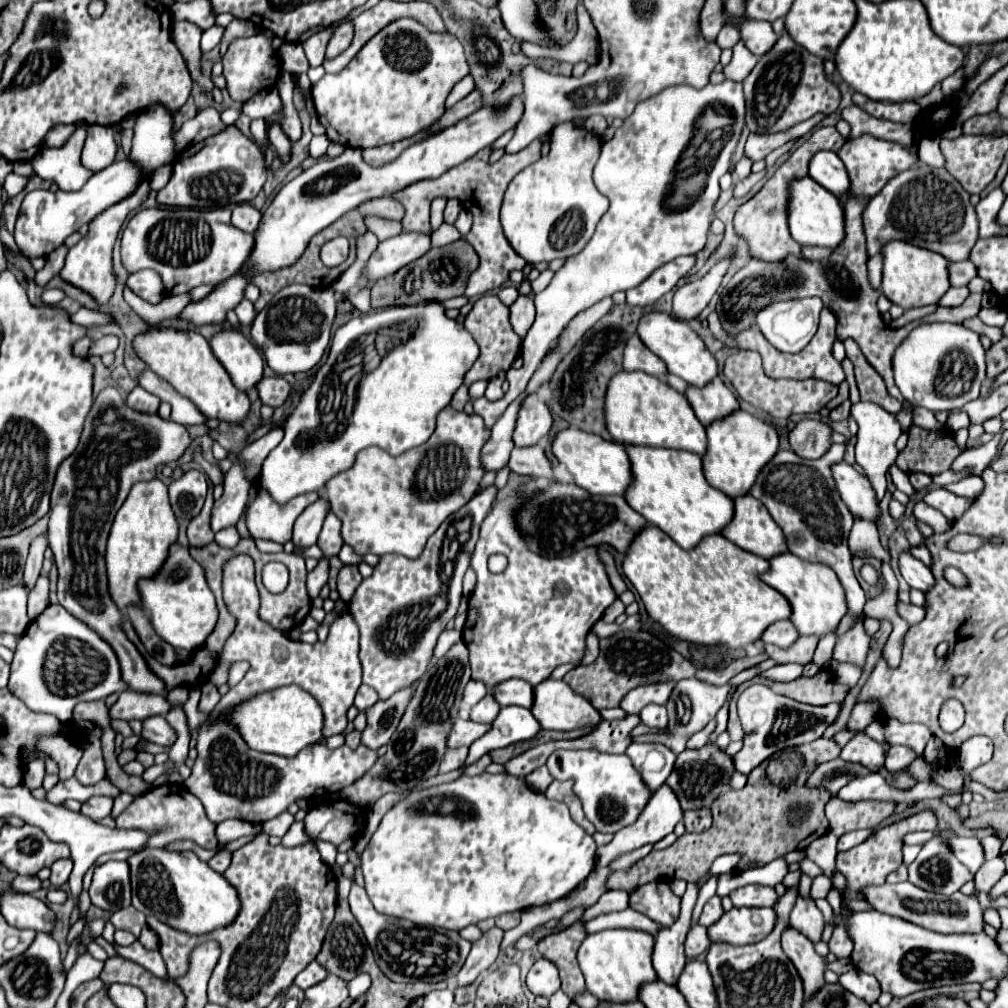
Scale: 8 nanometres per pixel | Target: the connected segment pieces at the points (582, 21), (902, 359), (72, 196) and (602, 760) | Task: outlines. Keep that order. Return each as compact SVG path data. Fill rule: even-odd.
M578 4L578 34L570 44L564 48L549 48L530 42L521 43L521 51L530 58L553 58L576 64L580 60L586 60L588 64L598 62L598 32L592 24L592 16L588 16L588 10Z
M922 324L918 328L914 328L910 332L910 336L898 346L898 350L894 352L892 358L894 364L894 378L896 378L896 386L900 388L902 396L912 402L914 406L922 406L926 410L932 412L940 412L940 410L958 410L962 408L966 402L976 400L980 396L980 384L986 376L986 368L984 368L984 348L978 340L978 334L964 328L962 324ZM952 350L960 350L964 352L968 358L972 358L974 366L976 366L976 374L972 378L972 384L968 390L964 390L962 394L956 396L944 396L942 392L936 390L936 380L940 374L940 366L944 356L948 356Z
M114 162L108 168L96 172L82 190L78 192L50 192L50 190L32 190L24 196L18 218L16 218L16 244L26 258L46 258L52 250L56 250L66 236L74 234L80 226L88 224L96 214L106 210L108 206L126 198L140 182L140 170L130 162Z
M556 750L548 758L548 770L554 780L574 782L572 790L580 798L586 818L596 826L598 832L614 834L626 824L632 824L652 796L626 754L604 754L596 750Z

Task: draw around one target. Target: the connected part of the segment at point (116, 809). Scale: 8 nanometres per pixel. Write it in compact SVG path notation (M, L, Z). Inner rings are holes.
M120 793L115 799L111 812L111 817L116 819L127 806L134 800L134 797L128 793Z

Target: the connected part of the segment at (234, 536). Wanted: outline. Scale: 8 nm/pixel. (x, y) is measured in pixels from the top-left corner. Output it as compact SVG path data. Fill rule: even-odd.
M226 528L226 530L220 530L216 534L216 542L222 546L222 548L234 548L238 542L240 542L240 534L236 528Z

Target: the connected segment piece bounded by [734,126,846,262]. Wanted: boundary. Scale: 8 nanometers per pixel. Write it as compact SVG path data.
M834 126L818 128L808 140L804 140L792 152L792 156L776 170L776 174L762 186L762 190L736 210L734 230L736 230L736 234L740 238L744 238L748 242L752 258L758 258L762 262L782 262L790 254L794 254L798 258L804 258L800 244L796 244L796 240L792 240L792 236L788 232L788 194L790 194L790 184L792 184L792 180L800 180L800 178L808 176L808 164L810 164L810 160L812 160L812 156L816 152L820 152L820 150L838 152L844 146L844 142L846 142L846 138Z

